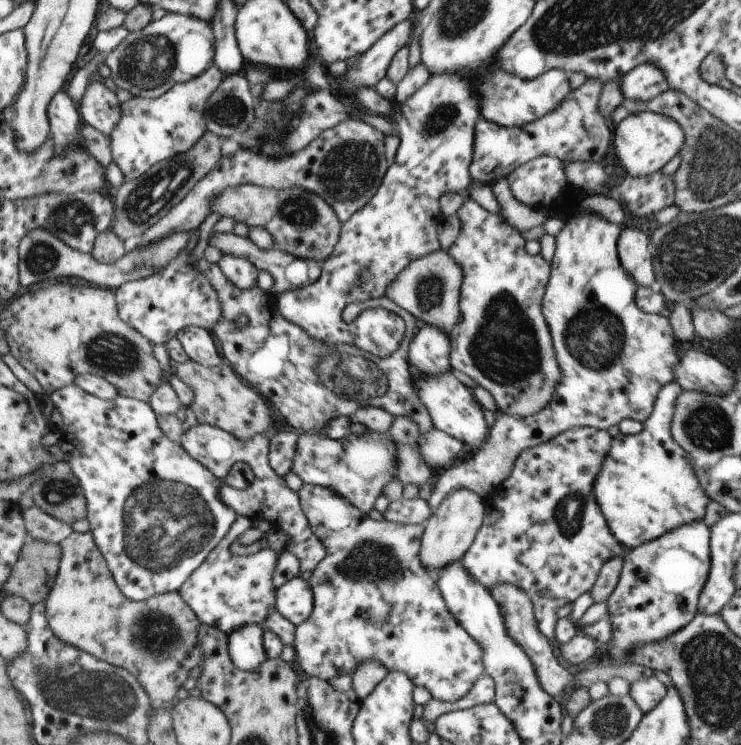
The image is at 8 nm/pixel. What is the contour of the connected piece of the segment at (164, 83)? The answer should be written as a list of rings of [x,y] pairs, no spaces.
[[[167,13],[158,20],[150,21],[150,24],[142,30],[130,32],[130,36],[119,45],[118,49],[107,54],[105,64],[110,68],[109,81],[114,87],[127,90],[133,97],[153,99],[162,96],[176,83],[183,83],[200,76],[214,65],[214,56],[215,40],[211,23],[185,14]]]

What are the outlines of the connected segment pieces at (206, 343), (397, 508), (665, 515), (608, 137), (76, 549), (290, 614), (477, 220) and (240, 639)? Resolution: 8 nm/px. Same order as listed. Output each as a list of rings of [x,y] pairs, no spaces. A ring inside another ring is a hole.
[[[187,326],[176,334],[176,338],[192,361],[207,367],[222,365],[218,345],[214,344],[212,336],[206,329]]]
[[[420,497],[413,499],[402,499],[391,501],[390,506],[384,510],[382,516],[386,521],[398,523],[425,523],[432,514],[434,509],[430,504]]]
[[[669,382],[658,392],[652,414],[638,434],[612,439],[600,474],[592,484],[594,498],[616,540],[627,550],[652,542],[670,530],[690,522],[700,522],[710,502],[696,476],[692,456],[672,438],[672,418],[682,386]]]
[[[586,79],[580,88],[568,93],[554,112],[522,128],[506,128],[481,118],[474,126],[474,152],[470,164],[472,180],[491,187],[496,180],[507,177],[519,166],[544,155],[559,158],[565,164],[601,162],[613,142],[613,125],[598,112],[602,90],[600,80]]]
[[[73,531],[59,545],[63,550],[55,585],[46,600],[46,620],[56,638],[96,658],[129,670],[153,702],[170,706],[190,671],[204,662],[198,642],[202,622],[179,591],[143,601],[126,598],[118,588],[90,531]]]
[[[300,577],[285,582],[277,588],[274,606],[295,627],[300,626],[313,609],[313,592],[309,582]]]
[[[465,199],[455,215],[460,220],[460,232],[458,232],[456,242],[454,242],[447,252],[456,260],[456,264],[462,266],[464,278],[462,279],[460,293],[460,318],[458,318],[456,326],[452,326],[452,332],[450,334],[451,351],[449,357],[451,368],[470,376],[478,386],[482,386],[484,390],[487,390],[494,397],[499,411],[504,412],[504,414],[516,416],[516,418],[526,418],[527,416],[538,414],[555,397],[556,386],[560,384],[560,378],[562,378],[562,372],[560,372],[560,366],[558,366],[558,360],[556,360],[552,336],[548,326],[546,326],[547,322],[541,309],[541,302],[551,274],[551,264],[544,262],[544,258],[540,256],[539,252],[531,253],[525,249],[525,238],[517,230],[514,230],[512,226],[508,226],[508,222],[504,222],[504,216],[488,212],[478,202]]]
[[[247,624],[229,634],[229,656],[232,662],[242,670],[254,672],[267,659],[263,645],[263,626]]]

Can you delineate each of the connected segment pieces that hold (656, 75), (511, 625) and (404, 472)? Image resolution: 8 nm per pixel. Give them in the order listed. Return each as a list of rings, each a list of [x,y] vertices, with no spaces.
[[[640,64],[619,81],[624,98],[636,102],[648,102],[669,89],[664,72],[654,64]]]
[[[499,584],[495,589],[491,590],[491,595],[498,602],[498,606],[500,606],[500,612],[504,616],[504,624],[506,624],[506,630],[508,630],[508,636],[530,658],[542,690],[550,694],[554,700],[562,701],[566,688],[568,688],[573,680],[573,674],[558,662],[558,657],[554,655],[553,645],[540,632],[540,628],[538,628],[536,622],[536,616],[534,616],[534,606],[532,606],[532,600],[528,598],[528,594],[513,584]]]
[[[396,416],[388,434],[396,448],[397,479],[406,486],[414,484],[418,487],[426,484],[431,471],[417,449],[419,430],[416,422],[412,418]]]

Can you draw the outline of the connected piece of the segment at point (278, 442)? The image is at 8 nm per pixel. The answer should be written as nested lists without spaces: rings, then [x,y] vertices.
[[[279,431],[269,438],[269,463],[272,470],[284,477],[291,470],[298,444],[296,432]]]

